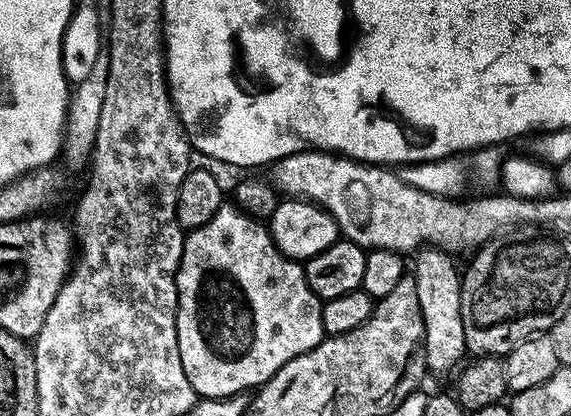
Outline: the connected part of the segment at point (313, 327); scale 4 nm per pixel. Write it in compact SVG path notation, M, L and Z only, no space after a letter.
M224 205L217 209L215 216L205 225L201 225L195 231L186 232L183 241L183 252L179 262L179 271L175 274L177 281L177 293L179 294L179 304L177 305L177 345L181 353L181 365L185 369L185 377L189 377L189 385L193 385L196 396L204 399L224 399L230 395L241 395L258 389L264 383L274 377L277 369L293 357L301 353L311 351L318 343L323 342L325 332L323 330L323 303L319 296L309 289L307 278L303 276L304 264L290 259L288 255L283 255L277 249L273 241L271 232L266 222L254 219L246 211L239 210L234 205Z

